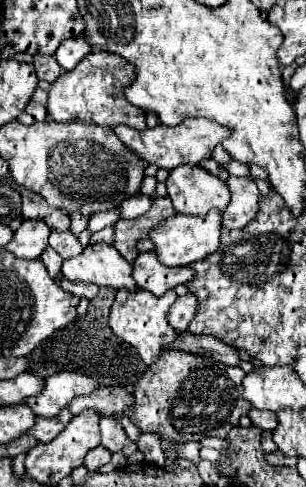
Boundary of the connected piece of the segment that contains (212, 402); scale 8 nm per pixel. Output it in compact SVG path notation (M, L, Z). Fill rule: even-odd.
M161 352L135 384L135 406L127 408L125 416L141 430L159 434L169 442L199 442L203 436L225 438L227 432L239 424L239 416L253 406L243 398L241 382L245 372L237 366L223 366L221 362L187 354Z

